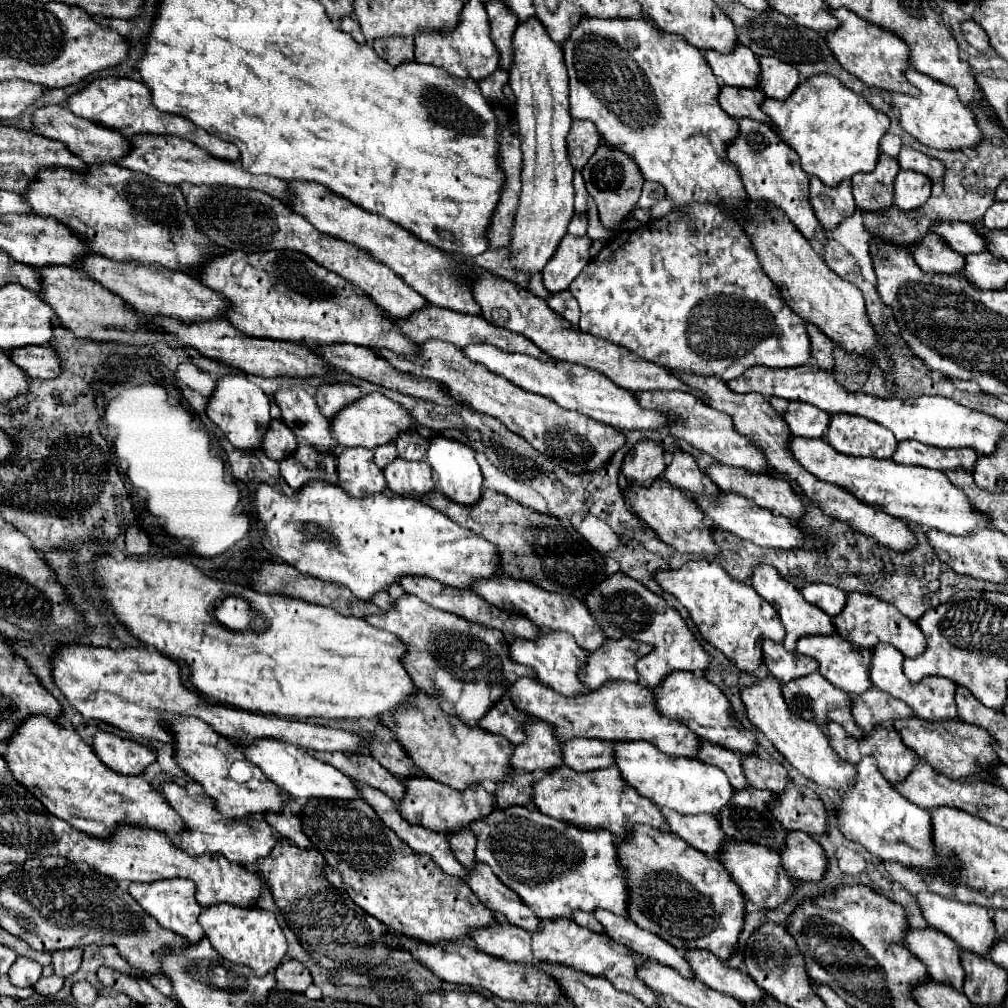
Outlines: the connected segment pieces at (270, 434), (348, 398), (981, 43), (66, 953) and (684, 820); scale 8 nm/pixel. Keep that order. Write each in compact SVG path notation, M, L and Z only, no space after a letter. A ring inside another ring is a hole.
M271 419L263 435L261 447L269 459L281 461L283 457L289 457L289 453L297 449L297 439L293 437L293 431L281 419Z
M337 381L337 383L321 383L317 387L317 405L321 409L321 413L325 413L327 419L333 419L337 411L341 411L341 407L345 407L347 403L353 403L361 397L361 389L353 383L347 381Z
M965 21L965 23L961 25L961 29L963 29L963 35L965 35L965 39L969 41L969 45L973 45L977 51L989 51L989 49L991 49L989 37L987 37L987 33L983 31L983 27L981 27L979 23L975 23L975 21Z
M61 949L61 951L53 951L53 969L55 975L59 977L67 977L71 973L75 973L81 965L81 949Z
M661 809L669 829L679 835L683 841L693 845L695 849L717 857L721 851L721 841L725 841L725 833L721 833L721 827L717 825L717 819L709 813L685 817L681 813L675 813L673 809Z

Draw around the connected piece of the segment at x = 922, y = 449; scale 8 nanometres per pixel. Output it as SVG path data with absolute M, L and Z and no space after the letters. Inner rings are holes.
M899 441L897 449L891 457L897 463L905 465L921 465L927 469L973 469L973 461L977 459L975 451L965 447L965 449L937 449L919 441Z

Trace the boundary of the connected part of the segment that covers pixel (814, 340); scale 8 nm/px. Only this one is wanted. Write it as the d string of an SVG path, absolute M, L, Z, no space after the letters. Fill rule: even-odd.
M807 323L807 333L811 339L811 357L815 359L815 363L825 369L831 371L833 369L833 341L821 333L813 323Z

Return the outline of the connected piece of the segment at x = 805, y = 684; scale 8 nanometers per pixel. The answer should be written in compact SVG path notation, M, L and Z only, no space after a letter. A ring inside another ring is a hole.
M819 671L785 683L783 697L789 709L807 721L817 721L819 725L835 721L843 727L845 723L853 727L849 695L831 685Z

